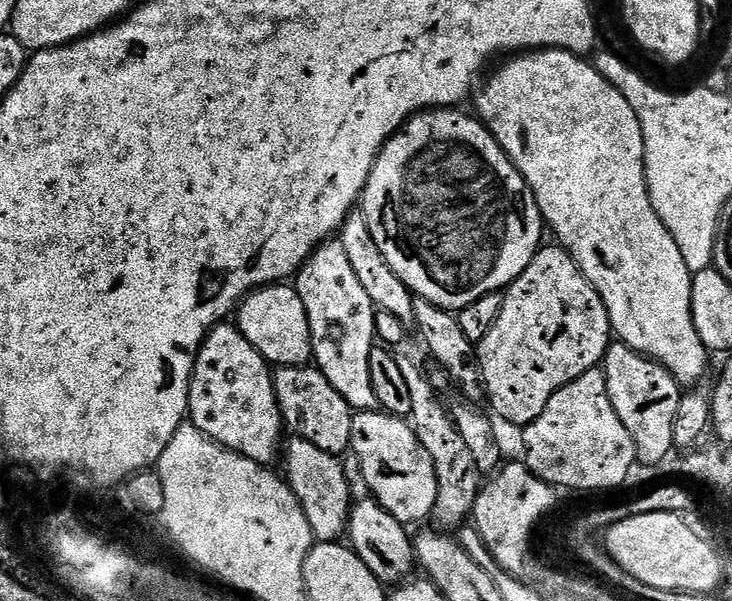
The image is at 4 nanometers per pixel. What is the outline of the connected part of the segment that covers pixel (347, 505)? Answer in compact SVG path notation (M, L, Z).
M298 435L291 437L292 441L285 443L282 448L284 460L283 479L286 481L288 489L298 498L306 518L310 522L310 530L313 537L321 544L337 543L348 531L348 520L352 517L354 499L352 500L352 488L348 485L348 476L344 473L344 460L334 454L326 454L326 450L318 450L314 442Z

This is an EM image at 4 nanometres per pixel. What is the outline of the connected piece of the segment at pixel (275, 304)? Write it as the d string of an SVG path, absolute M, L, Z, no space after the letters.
M291 283L270 284L245 296L234 316L240 333L262 353L269 365L298 368L313 359L310 322L302 298Z

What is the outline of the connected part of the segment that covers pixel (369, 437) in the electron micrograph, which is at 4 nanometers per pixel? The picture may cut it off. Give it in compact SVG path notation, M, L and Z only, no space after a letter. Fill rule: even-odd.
M383 410L357 411L352 417L352 446L360 472L371 495L398 522L413 526L431 517L438 498L438 478L430 454L418 442L416 431L407 419L389 416Z

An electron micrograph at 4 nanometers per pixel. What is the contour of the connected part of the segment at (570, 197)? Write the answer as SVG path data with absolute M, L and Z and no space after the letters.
M532 50L505 59L501 63L505 64L492 77L489 75L475 93L475 115L524 176L545 225L551 235L553 232L560 239L559 247L571 254L602 298L615 339L655 360L677 384L696 386L704 376L704 363L710 359L710 353L702 338L698 338L698 330L694 330L694 274L683 261L678 242L674 242L650 202L644 173L644 135L630 102L609 80L602 78L595 63L587 64L584 60L587 59L583 55L559 50Z

